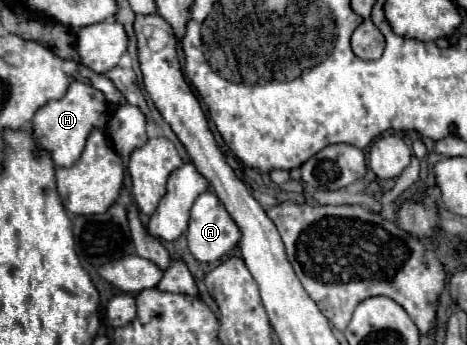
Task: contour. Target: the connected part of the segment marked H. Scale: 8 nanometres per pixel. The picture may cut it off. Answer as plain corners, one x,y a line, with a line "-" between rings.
73,80
63,98
51,100
35,112
31,128
33,128
37,146
41,150
51,152
55,166
73,166
73,162
77,162
77,158
81,156
81,150
85,148
85,140
89,132
95,130
97,126
105,128
107,120
109,120
109,106
105,102
103,92
95,90
89,82

